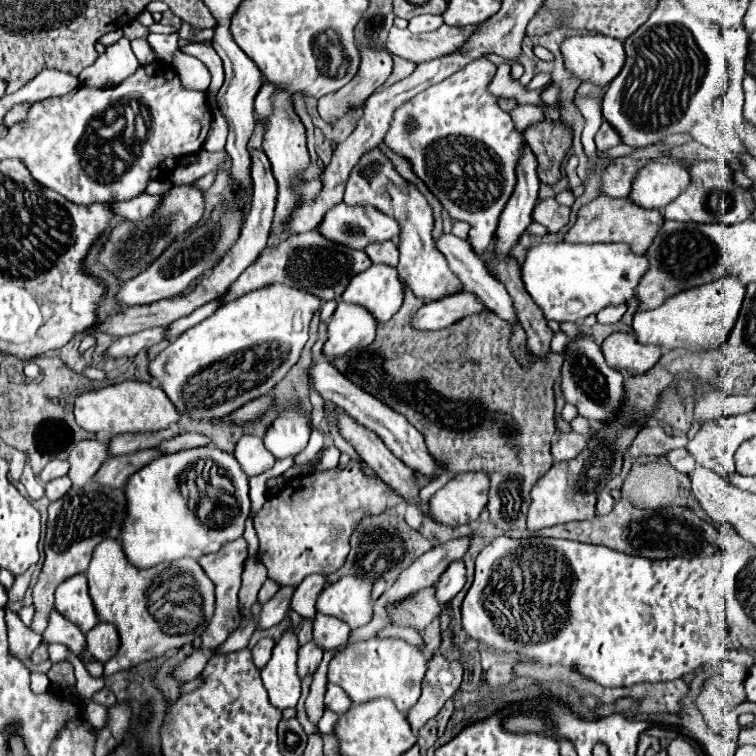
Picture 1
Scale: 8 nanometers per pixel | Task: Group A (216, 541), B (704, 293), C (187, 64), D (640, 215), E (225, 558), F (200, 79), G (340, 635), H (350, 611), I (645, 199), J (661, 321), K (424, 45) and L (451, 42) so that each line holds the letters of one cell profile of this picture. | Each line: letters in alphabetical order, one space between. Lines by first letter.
A
B J
C F
D
E
G
H
I
K L

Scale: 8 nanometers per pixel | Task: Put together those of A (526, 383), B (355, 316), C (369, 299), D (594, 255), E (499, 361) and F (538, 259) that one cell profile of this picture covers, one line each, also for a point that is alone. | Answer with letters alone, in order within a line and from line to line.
A E
B
C
D F

